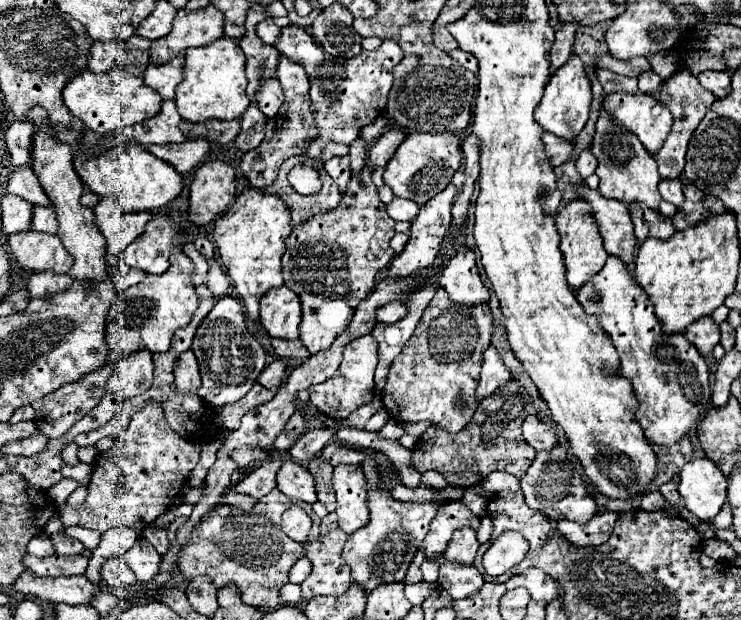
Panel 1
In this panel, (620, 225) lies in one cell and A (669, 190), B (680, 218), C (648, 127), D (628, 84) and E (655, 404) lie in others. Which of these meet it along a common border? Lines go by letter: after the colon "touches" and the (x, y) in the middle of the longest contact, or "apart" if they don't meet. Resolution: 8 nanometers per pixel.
A: apart
B: apart
C: apart
D: apart
E: touches (618, 258)

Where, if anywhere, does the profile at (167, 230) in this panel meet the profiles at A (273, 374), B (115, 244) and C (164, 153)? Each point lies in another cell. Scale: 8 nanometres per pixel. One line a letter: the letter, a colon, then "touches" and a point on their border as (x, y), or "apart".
A: apart
B: touches (137, 236)
C: apart

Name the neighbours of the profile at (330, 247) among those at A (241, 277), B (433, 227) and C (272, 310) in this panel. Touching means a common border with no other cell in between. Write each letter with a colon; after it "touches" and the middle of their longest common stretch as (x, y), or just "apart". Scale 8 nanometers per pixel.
A: touches (282, 255)
B: touches (389, 264)
C: touches (300, 307)

